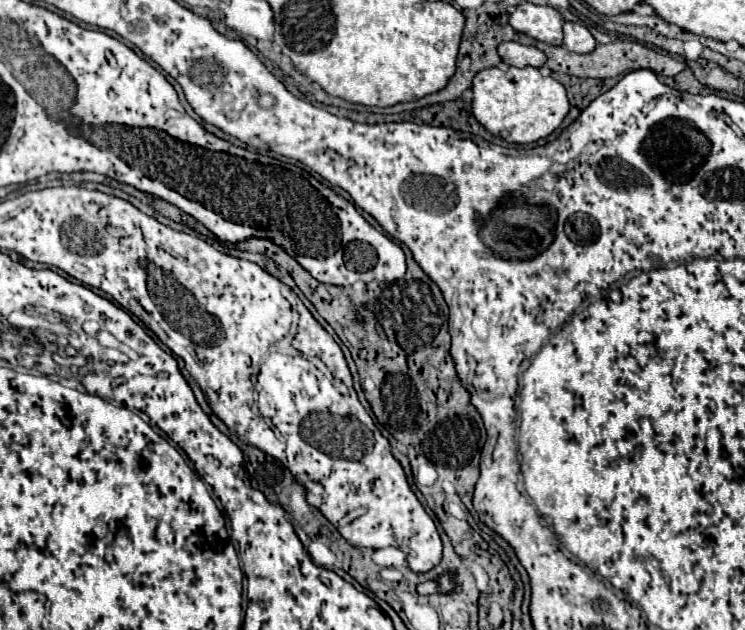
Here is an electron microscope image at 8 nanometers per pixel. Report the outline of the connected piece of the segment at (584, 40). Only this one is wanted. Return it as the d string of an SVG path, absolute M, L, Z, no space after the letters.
M565 22L563 26L563 46L575 54L589 54L593 52L593 48L597 48L597 40L593 38L593 34L575 22Z

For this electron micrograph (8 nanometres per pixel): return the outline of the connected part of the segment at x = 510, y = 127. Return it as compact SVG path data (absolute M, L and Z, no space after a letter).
M499 64L477 72L473 78L473 114L495 136L511 144L531 144L555 132L569 112L565 88L551 76L541 76L533 66L515 68Z

